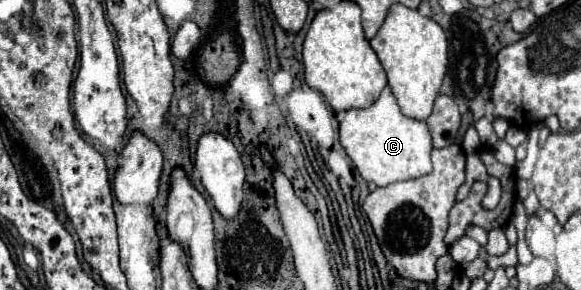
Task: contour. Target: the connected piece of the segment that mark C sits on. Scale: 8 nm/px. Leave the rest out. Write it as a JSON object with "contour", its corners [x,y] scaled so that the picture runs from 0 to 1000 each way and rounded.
{"contour":[[[668,297],[640,366],[596,379],[592,407],[585,414],[585,497],[613,566],[620,607],[644,641],[668,641],[675,628],[723,614],[744,586],[744,462],[733,421],[695,400]]]}

